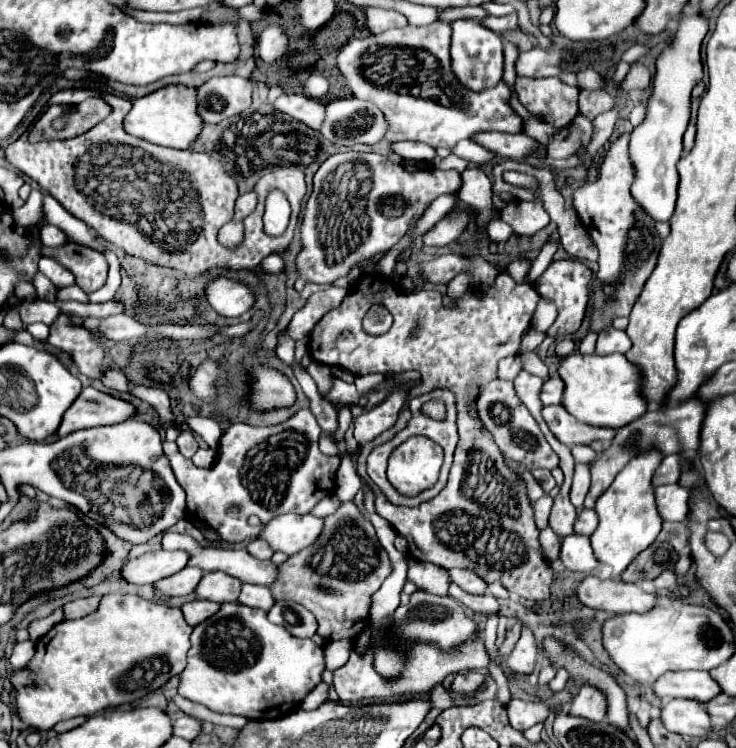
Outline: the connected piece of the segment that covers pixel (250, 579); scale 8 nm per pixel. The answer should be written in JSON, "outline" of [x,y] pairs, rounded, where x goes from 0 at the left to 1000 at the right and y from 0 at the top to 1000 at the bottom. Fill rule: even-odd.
{"outline":[[[226,709],[220,714],[220,733],[223,735],[247,735],[247,738],[253,738],[258,743],[253,757],[266,757],[274,765],[299,762],[299,765],[304,765],[310,770],[318,770],[318,773],[323,773],[329,778],[337,778],[337,781],[364,783],[364,781],[372,778],[372,770],[375,770],[375,757],[367,749],[348,749],[334,735],[318,735],[318,733],[302,733],[302,730],[272,730],[261,717],[242,714],[242,711],[234,711],[234,709]]]}

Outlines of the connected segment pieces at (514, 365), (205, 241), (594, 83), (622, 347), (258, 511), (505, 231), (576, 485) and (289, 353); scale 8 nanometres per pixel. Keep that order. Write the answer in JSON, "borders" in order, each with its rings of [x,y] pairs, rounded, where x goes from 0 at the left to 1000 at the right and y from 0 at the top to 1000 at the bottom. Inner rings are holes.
{"borders":[[[[690,476],[677,484],[677,505],[679,508],[698,508],[707,497],[707,476]]],[[[147,126],[141,134],[144,139],[149,139],[152,150],[141,163],[130,166],[120,176],[92,187],[60,187],[49,193],[38,190],[38,178],[33,178],[8,198],[8,214],[35,235],[49,241],[60,257],[73,262],[95,286],[128,305],[133,316],[166,332],[168,337],[190,342],[207,353],[239,358],[250,366],[274,366],[291,356],[348,358],[367,337],[389,334],[405,297],[408,270],[416,259],[413,233],[405,225],[371,225],[353,238],[345,250],[351,259],[348,281],[332,291],[332,321],[321,332],[307,332],[296,324],[296,307],[318,291],[318,267],[323,262],[323,254],[318,241],[302,227],[302,219],[291,211],[283,211],[277,203],[220,198],[212,193],[201,193],[198,187],[174,182],[166,171],[166,158],[177,147],[174,131]],[[367,251],[383,254],[397,275],[394,299],[383,316],[364,316],[356,307],[359,271]]],[[[796,91],[787,96],[783,103],[788,119],[818,120],[821,119],[821,115],[826,112],[826,110],[818,104],[818,99],[810,99],[806,92]]],[[[826,439],[813,444],[813,455],[810,455],[810,473],[813,476],[823,476],[823,473],[851,473],[856,468],[856,452],[851,449],[848,441],[837,441],[837,439]]],[[[405,548],[394,561],[364,570],[364,572],[342,572],[334,567],[318,567],[313,570],[302,588],[299,588],[299,604],[296,615],[285,628],[272,628],[261,620],[261,615],[250,612],[242,604],[242,596],[236,591],[223,591],[223,607],[231,615],[231,623],[236,628],[236,636],[242,647],[250,652],[255,663],[255,684],[266,687],[274,698],[280,698],[285,706],[291,706],[304,725],[337,725],[351,717],[356,701],[372,690],[380,687],[418,687],[421,679],[438,666],[438,660],[448,658],[451,644],[435,644],[435,639],[448,639],[454,642],[457,628],[462,623],[462,612],[443,610],[432,602],[432,586],[435,586],[435,572],[429,567],[429,559],[424,556],[421,548]],[[315,676],[326,676],[326,682],[315,682]],[[348,690],[353,698],[348,703],[337,703],[337,693]]],[[[679,294],[679,297],[668,297],[668,299],[663,302],[663,316],[666,316],[666,321],[671,321],[671,324],[688,324],[693,313],[696,313],[696,305],[693,305],[690,299],[685,299],[682,294]]],[[[783,620],[780,644],[777,644],[777,655],[774,655],[774,671],[783,679],[791,679],[799,652],[802,652],[802,628],[796,620]]],[[[382,441],[376,445],[376,455],[374,473],[389,488],[397,488],[401,484],[401,456],[394,452],[389,441]]]]}

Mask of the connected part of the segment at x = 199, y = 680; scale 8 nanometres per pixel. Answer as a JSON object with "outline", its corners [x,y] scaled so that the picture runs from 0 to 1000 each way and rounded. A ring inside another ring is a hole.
{"outline":[[[323,805],[302,807],[288,826],[264,837],[258,858],[255,888],[245,901],[242,928],[261,939],[277,941],[291,952],[323,955],[348,963],[372,963],[389,952],[397,952],[416,925],[435,912],[435,901],[440,898],[440,874],[435,864],[429,864],[424,856],[408,856],[389,845],[389,840],[364,832],[359,816],[334,813]]]}

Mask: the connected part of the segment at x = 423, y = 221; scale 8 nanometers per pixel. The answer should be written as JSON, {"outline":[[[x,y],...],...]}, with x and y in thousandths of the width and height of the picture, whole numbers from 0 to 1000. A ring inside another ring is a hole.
{"outline":[[[605,259],[590,267],[575,289],[571,291],[563,311],[558,316],[560,325],[564,320],[580,310],[592,297],[595,297],[617,275],[621,267],[620,259]]]}

